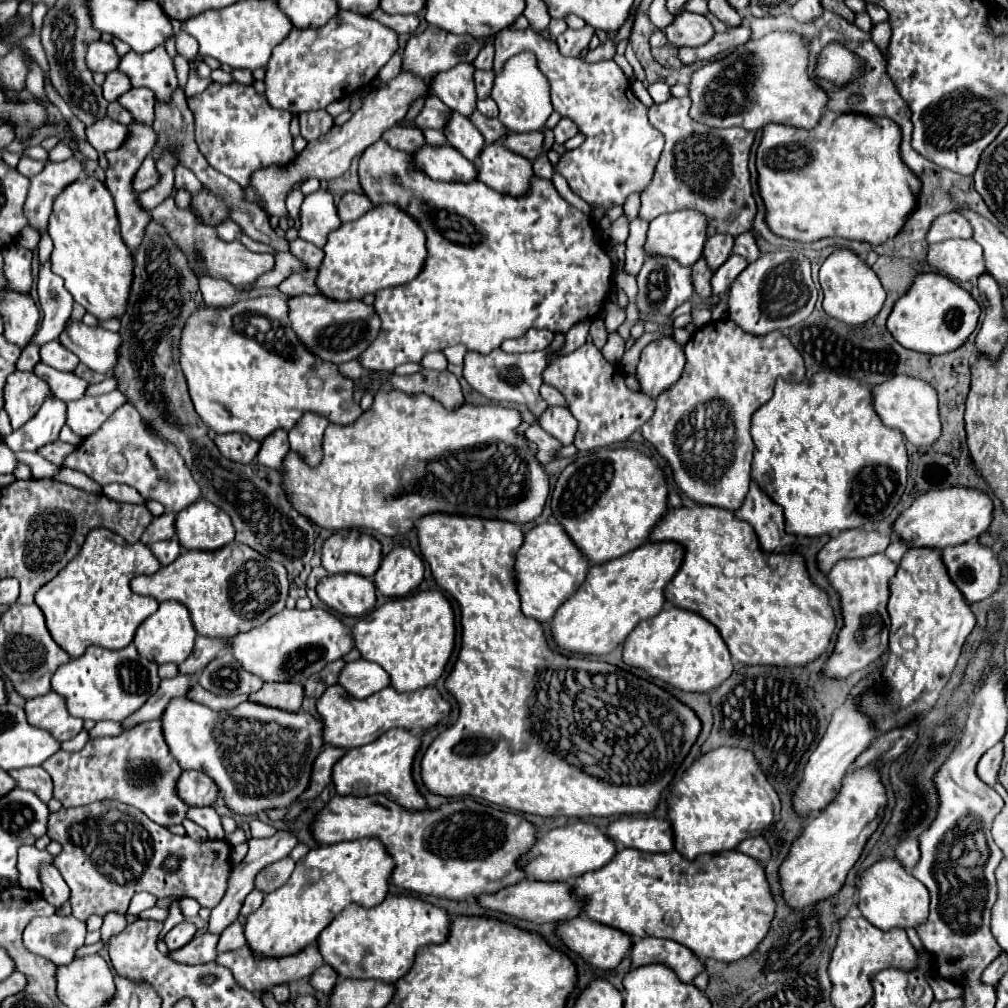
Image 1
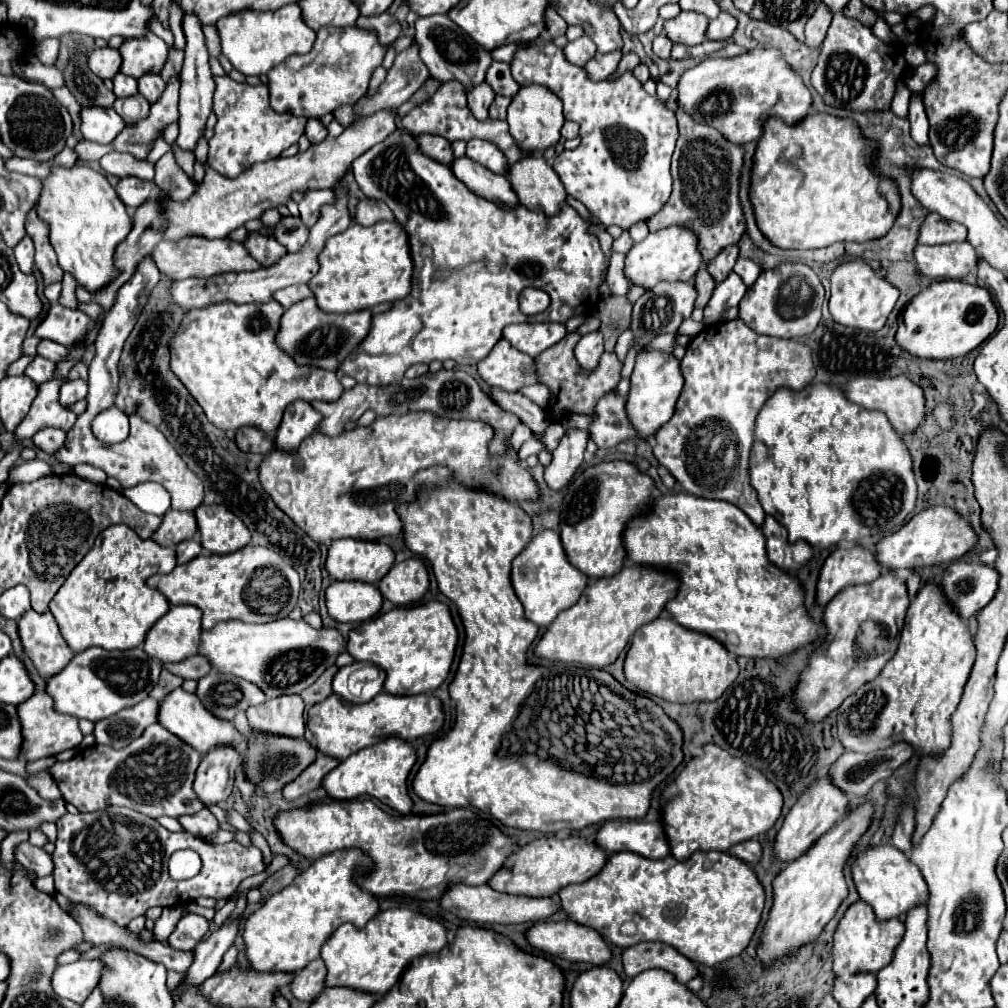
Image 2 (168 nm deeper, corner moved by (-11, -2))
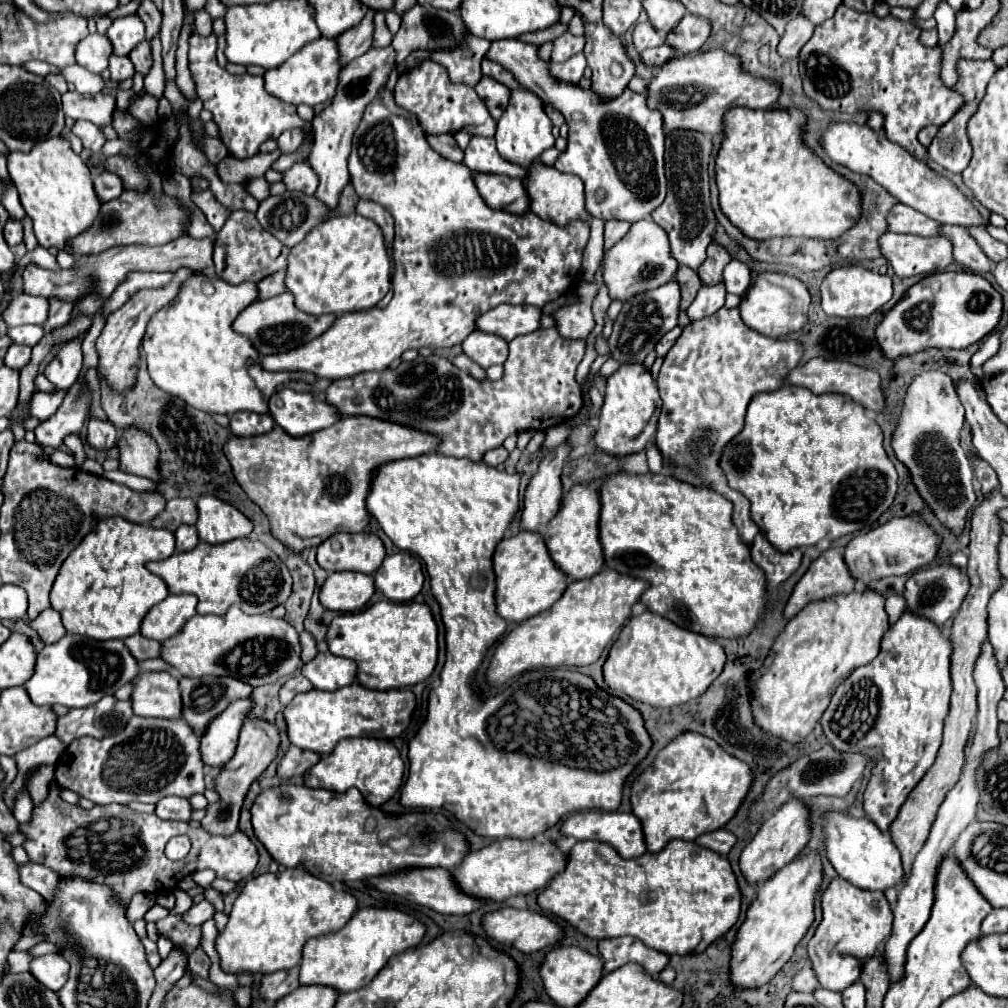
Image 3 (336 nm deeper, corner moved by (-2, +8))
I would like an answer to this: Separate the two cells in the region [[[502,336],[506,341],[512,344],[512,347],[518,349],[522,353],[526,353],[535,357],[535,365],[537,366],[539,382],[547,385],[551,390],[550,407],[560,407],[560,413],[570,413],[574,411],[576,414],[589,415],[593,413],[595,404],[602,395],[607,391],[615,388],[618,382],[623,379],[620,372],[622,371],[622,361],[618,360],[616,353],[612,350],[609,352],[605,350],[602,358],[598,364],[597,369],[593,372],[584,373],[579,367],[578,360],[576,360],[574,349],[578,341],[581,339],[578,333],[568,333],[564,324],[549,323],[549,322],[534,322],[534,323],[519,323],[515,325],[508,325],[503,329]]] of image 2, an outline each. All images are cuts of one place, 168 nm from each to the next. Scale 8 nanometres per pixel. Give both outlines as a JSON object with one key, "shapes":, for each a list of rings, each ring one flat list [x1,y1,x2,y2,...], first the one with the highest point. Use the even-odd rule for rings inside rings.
{"shapes":[[[549,322,519,323,508,325,502,336,512,347,535,357,556,345,567,335,564,324]],[[567,332,562,341,536,356,535,365,538,370,539,382,550,387,550,407,560,407,560,413,574,411,575,414,585,416,592,414,600,397,615,388,618,382,623,379,620,374,623,363,618,360,613,350,612,352,605,350,597,369,593,372,584,373,574,354,575,346,580,339,577,332]]]}

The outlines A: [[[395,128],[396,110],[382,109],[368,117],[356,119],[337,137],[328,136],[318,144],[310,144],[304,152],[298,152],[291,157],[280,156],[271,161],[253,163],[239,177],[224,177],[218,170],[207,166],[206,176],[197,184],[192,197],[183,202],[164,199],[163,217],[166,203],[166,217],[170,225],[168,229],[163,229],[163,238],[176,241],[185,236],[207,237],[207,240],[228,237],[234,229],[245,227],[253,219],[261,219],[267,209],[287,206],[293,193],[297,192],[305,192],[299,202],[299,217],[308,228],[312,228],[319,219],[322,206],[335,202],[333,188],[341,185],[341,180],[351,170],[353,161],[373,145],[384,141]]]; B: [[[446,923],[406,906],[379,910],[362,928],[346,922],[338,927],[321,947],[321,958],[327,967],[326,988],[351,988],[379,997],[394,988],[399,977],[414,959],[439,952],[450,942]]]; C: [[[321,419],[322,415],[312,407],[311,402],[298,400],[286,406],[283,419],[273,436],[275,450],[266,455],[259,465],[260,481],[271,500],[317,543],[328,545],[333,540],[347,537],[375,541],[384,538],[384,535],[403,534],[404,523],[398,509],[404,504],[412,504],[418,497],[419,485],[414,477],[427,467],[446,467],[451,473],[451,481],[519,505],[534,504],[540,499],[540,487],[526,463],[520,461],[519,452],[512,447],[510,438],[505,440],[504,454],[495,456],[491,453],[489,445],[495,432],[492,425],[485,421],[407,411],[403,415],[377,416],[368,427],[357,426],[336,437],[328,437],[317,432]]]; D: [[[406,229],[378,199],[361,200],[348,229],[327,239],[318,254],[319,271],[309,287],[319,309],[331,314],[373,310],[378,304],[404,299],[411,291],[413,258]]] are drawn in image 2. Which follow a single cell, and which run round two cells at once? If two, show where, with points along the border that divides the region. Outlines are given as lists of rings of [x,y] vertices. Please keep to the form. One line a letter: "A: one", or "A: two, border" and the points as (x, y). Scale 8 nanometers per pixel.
A: two, border (332, 189), (318, 188), (304, 191)
B: one
C: two, border (316, 432), (310, 434), (294, 449), (289, 451), (275, 450)
D: two, border (394, 220), (379, 220), (371, 225), (351, 224)

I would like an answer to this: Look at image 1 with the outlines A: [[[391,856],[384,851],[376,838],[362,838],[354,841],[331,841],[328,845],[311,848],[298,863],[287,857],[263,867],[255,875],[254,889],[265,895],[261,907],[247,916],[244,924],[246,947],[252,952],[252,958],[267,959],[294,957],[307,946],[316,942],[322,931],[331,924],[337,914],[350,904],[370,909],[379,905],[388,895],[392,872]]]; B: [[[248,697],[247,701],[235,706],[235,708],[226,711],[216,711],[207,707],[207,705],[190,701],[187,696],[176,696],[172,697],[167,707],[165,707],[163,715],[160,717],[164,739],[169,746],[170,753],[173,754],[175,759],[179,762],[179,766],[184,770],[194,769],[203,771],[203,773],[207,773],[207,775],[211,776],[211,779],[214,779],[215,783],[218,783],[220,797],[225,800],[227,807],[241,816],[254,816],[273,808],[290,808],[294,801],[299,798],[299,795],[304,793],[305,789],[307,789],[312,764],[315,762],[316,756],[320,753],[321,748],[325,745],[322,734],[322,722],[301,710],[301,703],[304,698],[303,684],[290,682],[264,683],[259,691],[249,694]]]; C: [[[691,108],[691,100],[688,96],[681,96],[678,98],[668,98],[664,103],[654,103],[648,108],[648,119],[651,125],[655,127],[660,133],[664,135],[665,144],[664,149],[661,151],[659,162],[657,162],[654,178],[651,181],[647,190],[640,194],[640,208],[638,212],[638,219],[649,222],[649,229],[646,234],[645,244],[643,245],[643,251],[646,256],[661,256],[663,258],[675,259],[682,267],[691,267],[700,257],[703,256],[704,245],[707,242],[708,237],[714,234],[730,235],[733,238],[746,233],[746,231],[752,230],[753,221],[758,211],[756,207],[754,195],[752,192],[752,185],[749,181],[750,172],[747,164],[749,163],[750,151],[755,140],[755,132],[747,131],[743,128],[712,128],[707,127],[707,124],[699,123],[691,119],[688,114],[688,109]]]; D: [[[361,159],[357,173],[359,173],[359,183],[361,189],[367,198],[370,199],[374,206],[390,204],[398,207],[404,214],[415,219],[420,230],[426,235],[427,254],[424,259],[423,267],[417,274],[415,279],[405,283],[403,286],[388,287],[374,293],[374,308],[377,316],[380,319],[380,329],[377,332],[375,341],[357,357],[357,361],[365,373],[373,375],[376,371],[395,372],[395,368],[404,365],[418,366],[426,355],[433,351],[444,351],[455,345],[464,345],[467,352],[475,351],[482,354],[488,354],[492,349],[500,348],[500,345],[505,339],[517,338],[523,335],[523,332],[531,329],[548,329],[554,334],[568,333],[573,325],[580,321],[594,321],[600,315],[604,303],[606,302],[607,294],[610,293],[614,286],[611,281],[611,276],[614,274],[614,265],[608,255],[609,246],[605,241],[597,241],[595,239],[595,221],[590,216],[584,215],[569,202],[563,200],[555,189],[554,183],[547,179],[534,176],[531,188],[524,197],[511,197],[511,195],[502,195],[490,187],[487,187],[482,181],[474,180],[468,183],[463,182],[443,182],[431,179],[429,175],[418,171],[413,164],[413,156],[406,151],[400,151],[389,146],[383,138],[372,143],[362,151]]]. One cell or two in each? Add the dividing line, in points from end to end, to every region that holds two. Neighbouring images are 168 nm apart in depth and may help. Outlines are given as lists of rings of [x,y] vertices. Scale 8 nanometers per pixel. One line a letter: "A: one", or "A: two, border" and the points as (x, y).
A: two, border (296, 863), (286, 881), (279, 888), (265, 895)
B: two, border (247, 701), (257, 702), (264, 706), (273, 706), (286, 710), (289, 713), (300, 710)
C: two, border (649, 222), (664, 212), (692, 209), (706, 219), (708, 236)
D: one

